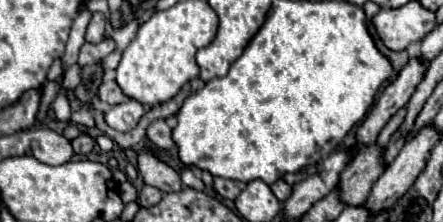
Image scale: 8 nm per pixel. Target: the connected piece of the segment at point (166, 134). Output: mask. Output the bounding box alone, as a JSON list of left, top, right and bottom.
[146,119,174,149]

